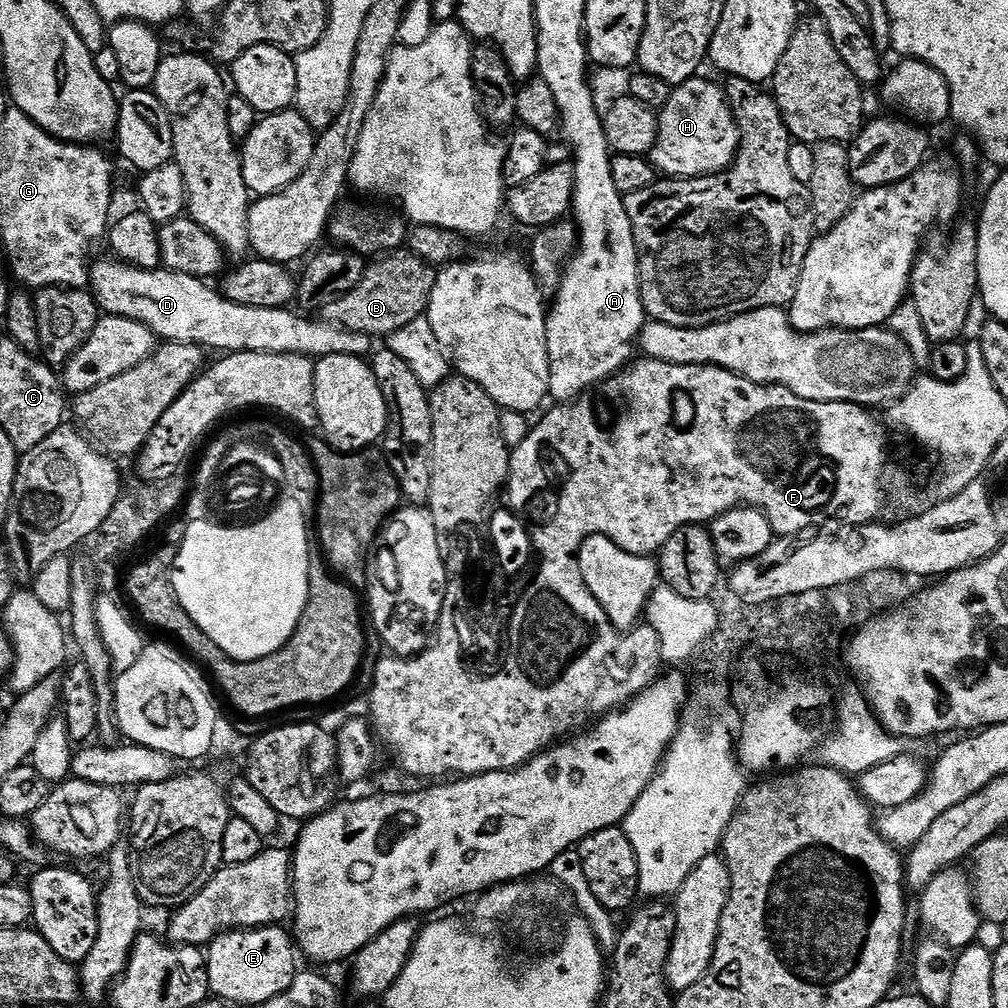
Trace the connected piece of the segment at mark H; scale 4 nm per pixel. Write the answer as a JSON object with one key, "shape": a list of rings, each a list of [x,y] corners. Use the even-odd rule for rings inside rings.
{"shape":[[[693,78],[684,84],[675,85],[666,106],[659,109],[660,129],[650,153],[650,163],[657,173],[665,177],[689,180],[695,176],[713,176],[726,171],[736,161],[736,151],[740,149],[740,127],[736,125],[728,98],[719,83],[711,84],[708,80],[700,79]]]}

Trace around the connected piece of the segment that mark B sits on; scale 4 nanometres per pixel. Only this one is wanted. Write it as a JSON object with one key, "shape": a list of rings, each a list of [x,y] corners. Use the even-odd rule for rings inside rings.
{"shape":[[[396,250],[373,260],[376,261],[365,267],[362,282],[358,282],[354,290],[330,302],[322,310],[322,316],[329,324],[337,324],[351,332],[387,338],[427,313],[436,272],[430,270],[428,262],[409,250]]]}

